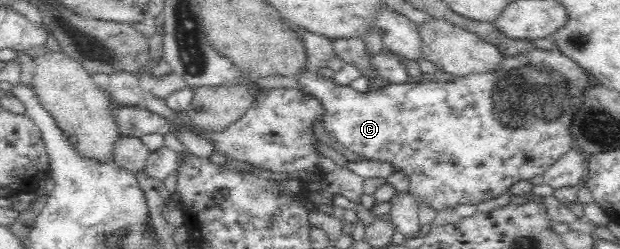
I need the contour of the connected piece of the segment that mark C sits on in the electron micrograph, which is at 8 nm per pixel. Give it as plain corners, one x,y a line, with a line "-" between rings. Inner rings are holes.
532,48
531,50
517,53
514,55
505,56
504,59
491,70
483,72
468,72
466,75
454,76
452,79
446,79
442,82
440,79
434,79
428,81
427,79
420,78
417,82
404,82
404,83
391,83
386,84
380,89
372,89
370,91
359,92
352,89
349,85
338,85
333,79
322,76
317,67
309,66
309,68
297,75
298,83
302,87
302,91
311,94
322,106
323,112
321,113
322,127
329,133
334,139
336,139
338,145
348,153
356,153
360,159
368,159
368,161
374,161
378,163
388,163
395,171
400,171
404,175
408,175
410,179
410,194
415,197
416,202
420,205
428,205
430,209
437,211
444,211
444,209
450,209
456,207
456,205
475,205
484,201
488,202
490,199
496,199
500,195
504,195
506,192
510,192
510,187
520,183
522,181
530,181
532,177
536,175
544,175
558,159
568,154
568,151
574,149
574,136
570,132
570,125
576,117
576,113
580,111
582,103
584,103
584,95
586,91
597,85
598,81
590,73
582,69
574,60
566,57
563,53
560,53
558,48
550,49
546,51
540,48

